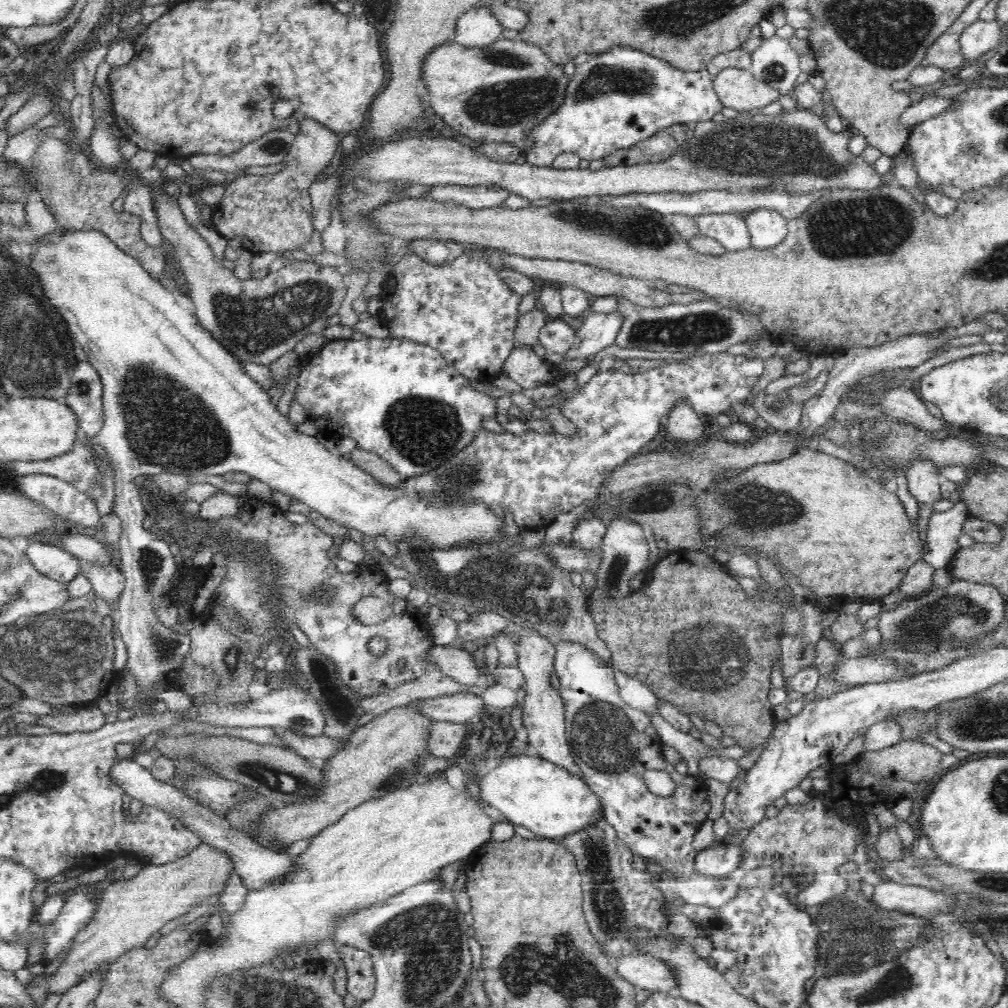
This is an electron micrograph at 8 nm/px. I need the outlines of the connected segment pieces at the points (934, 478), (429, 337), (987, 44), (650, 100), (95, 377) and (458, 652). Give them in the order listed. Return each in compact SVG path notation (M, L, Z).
M918 460L907 472L908 491L918 504L929 505L943 499L940 495L942 477L932 462Z
M476 253L462 255L442 266L427 263L416 254L405 255L391 267L390 275L379 295L382 300L379 319L389 329L390 337L432 347L461 376L492 384L495 378L504 375L505 361L515 348L513 339L519 320L518 304L521 301L496 272L498 269L488 265L486 259L476 257Z
M978 19L974 24L964 29L958 38L958 44L966 59L977 59L984 52L992 50L998 44L1000 27L996 20L982 21Z
M613 46L602 54L589 56L584 63L576 66L566 86L564 102L542 123L529 129L530 146L522 153L526 163L537 167L552 167L554 159L563 152L574 152L582 160L600 160L612 151L630 148L672 126L712 121L712 116L722 113L724 107L713 89L713 76L707 68L680 70L672 63L644 51Z
M79 361L72 372L72 388L68 392L66 405L74 411L78 426L91 439L104 426L104 385L98 371L89 361Z
M461 644L436 645L429 653L432 662L440 667L444 676L450 677L465 687L473 687L477 690L488 683L488 675L480 671L472 653L466 651Z

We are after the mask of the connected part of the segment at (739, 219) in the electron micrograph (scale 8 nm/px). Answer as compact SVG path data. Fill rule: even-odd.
M708 213L694 217L702 235L715 238L728 253L752 247L751 234L743 215Z

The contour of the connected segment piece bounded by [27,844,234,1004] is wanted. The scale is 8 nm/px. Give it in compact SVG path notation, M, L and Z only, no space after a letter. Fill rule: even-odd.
M201 844L188 856L179 858L175 862L168 862L168 864L160 866L147 864L135 878L122 879L108 885L101 896L100 906L95 917L75 937L74 946L61 966L53 975L45 975L45 980L39 987L27 986L29 995L35 1002L43 1004L46 992L56 992L56 994L63 995L78 980L82 980L86 976L86 972L94 970L96 966L106 964L106 962L116 962L118 957L130 950L144 947L147 940L155 932L158 932L166 922L186 914L208 897L218 897L223 892L226 881L233 871L231 858L226 853L220 853L210 846Z

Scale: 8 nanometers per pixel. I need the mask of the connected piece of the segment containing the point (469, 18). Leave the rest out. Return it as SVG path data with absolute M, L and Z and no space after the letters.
M476 6L462 13L456 20L455 41L472 48L484 48L502 37L504 27L488 7Z

